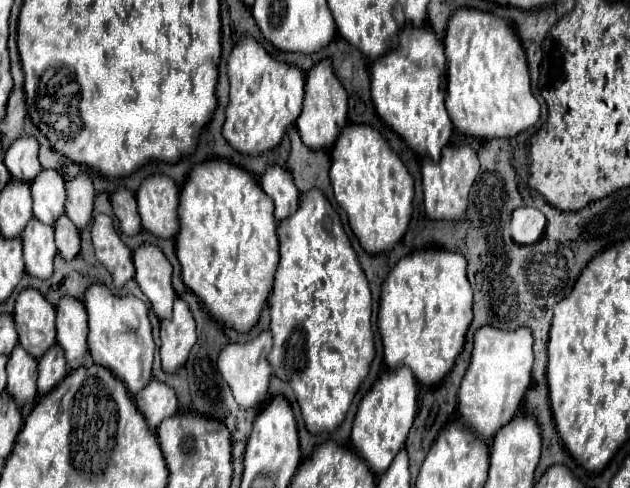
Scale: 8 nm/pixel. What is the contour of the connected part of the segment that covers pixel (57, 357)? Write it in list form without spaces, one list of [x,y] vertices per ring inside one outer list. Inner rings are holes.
[[[55,344],[45,352],[45,356],[39,360],[39,380],[37,390],[39,394],[47,394],[53,390],[63,378],[67,376],[67,362],[63,350]]]

